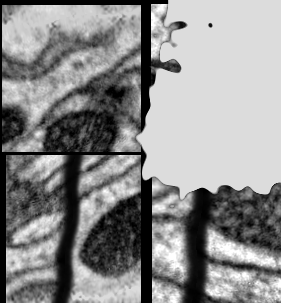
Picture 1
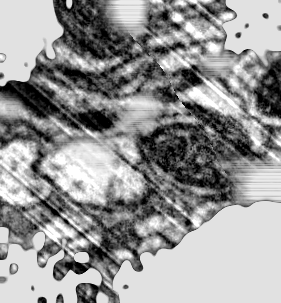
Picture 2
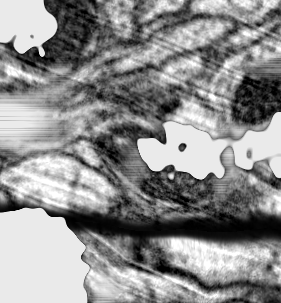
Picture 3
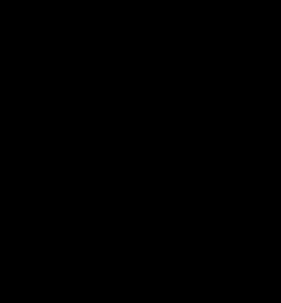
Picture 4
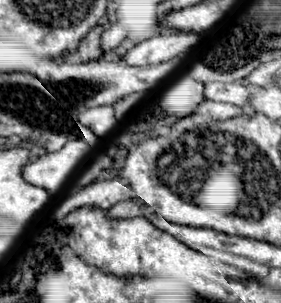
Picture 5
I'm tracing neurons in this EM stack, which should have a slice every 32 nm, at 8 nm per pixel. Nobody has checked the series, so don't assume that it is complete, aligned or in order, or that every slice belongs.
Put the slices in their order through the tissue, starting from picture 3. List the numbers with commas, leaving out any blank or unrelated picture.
3, 2, 5, 1

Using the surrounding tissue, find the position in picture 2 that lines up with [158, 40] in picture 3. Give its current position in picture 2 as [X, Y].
[191, 25]

